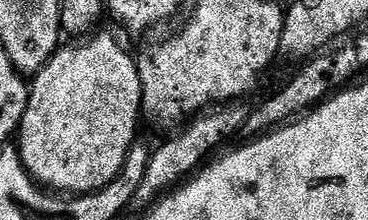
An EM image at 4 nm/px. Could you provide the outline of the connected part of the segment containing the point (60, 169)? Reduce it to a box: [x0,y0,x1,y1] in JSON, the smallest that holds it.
[16,33,142,194]

